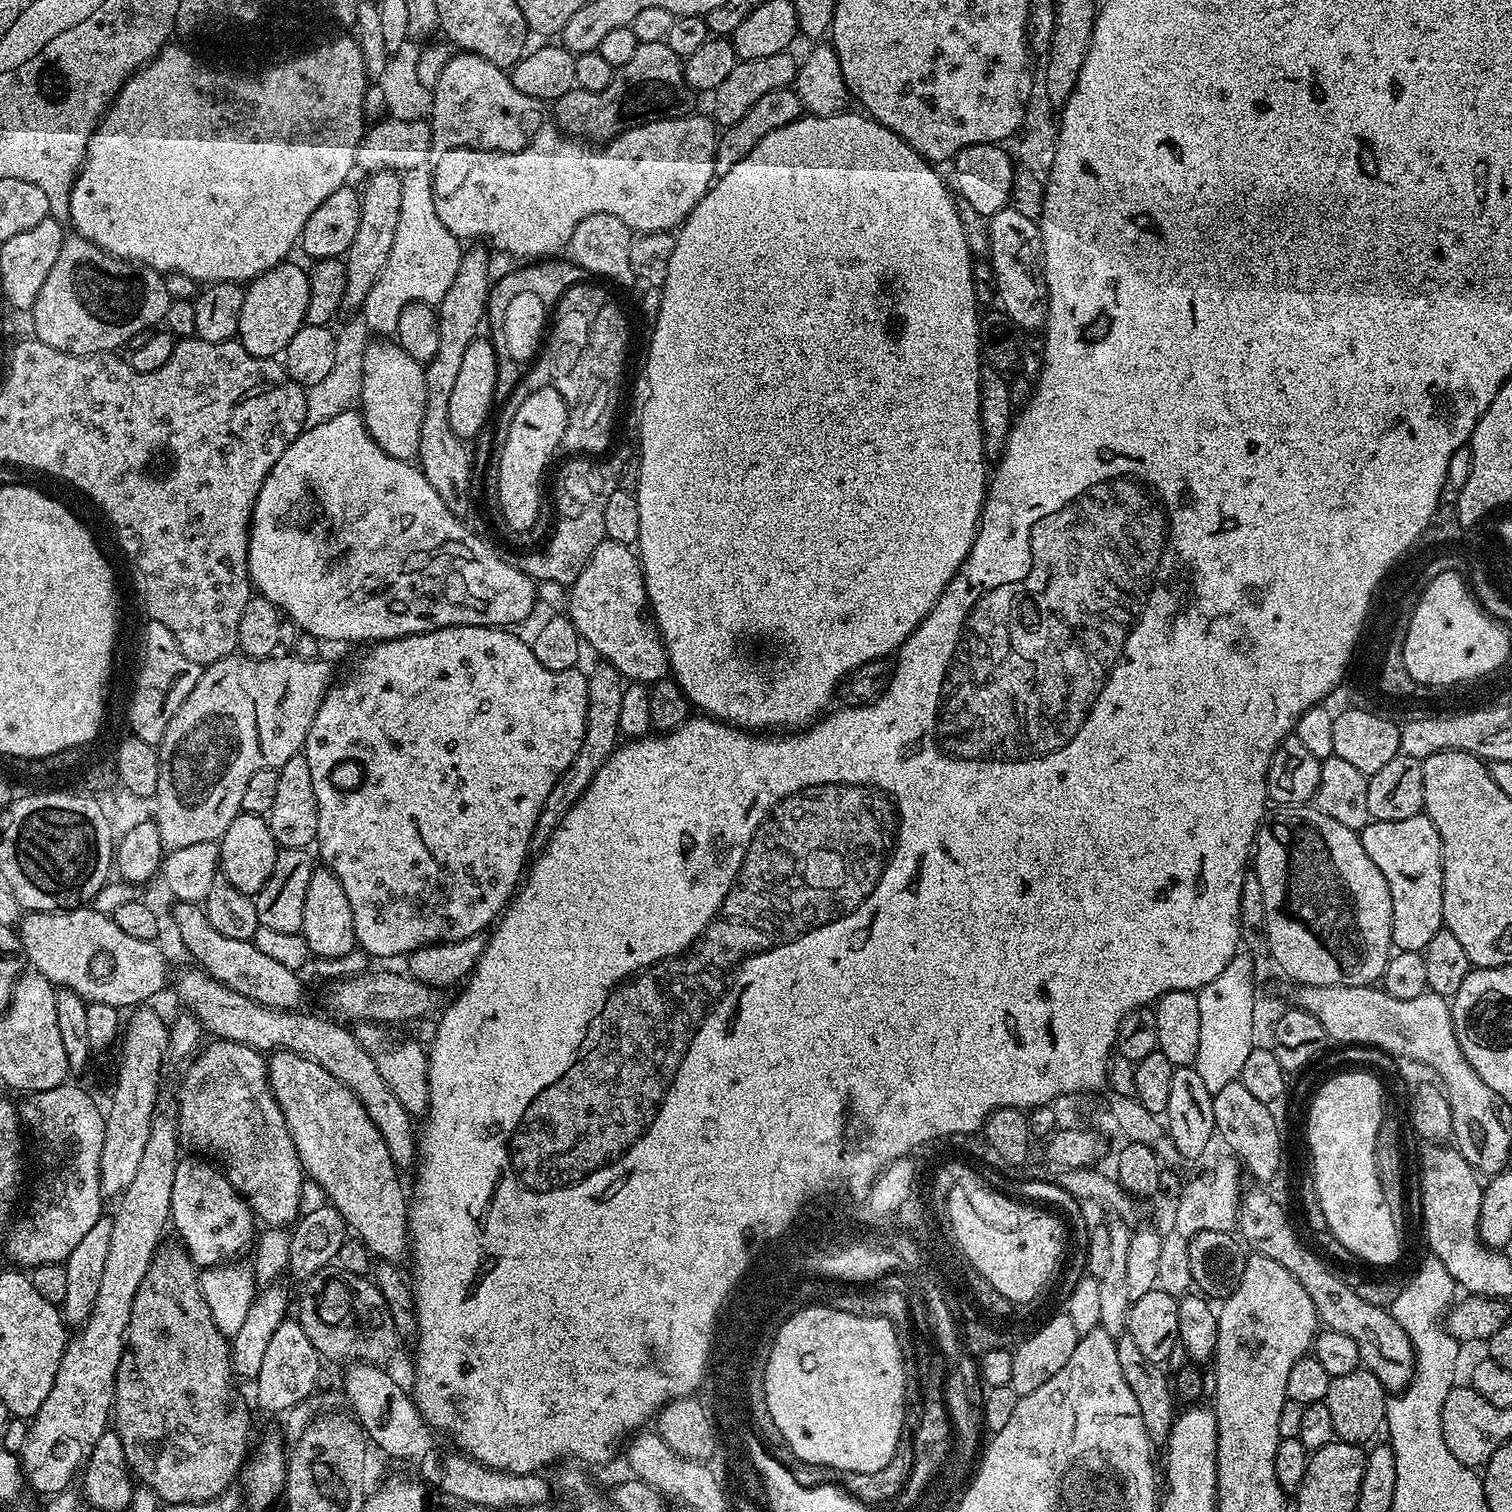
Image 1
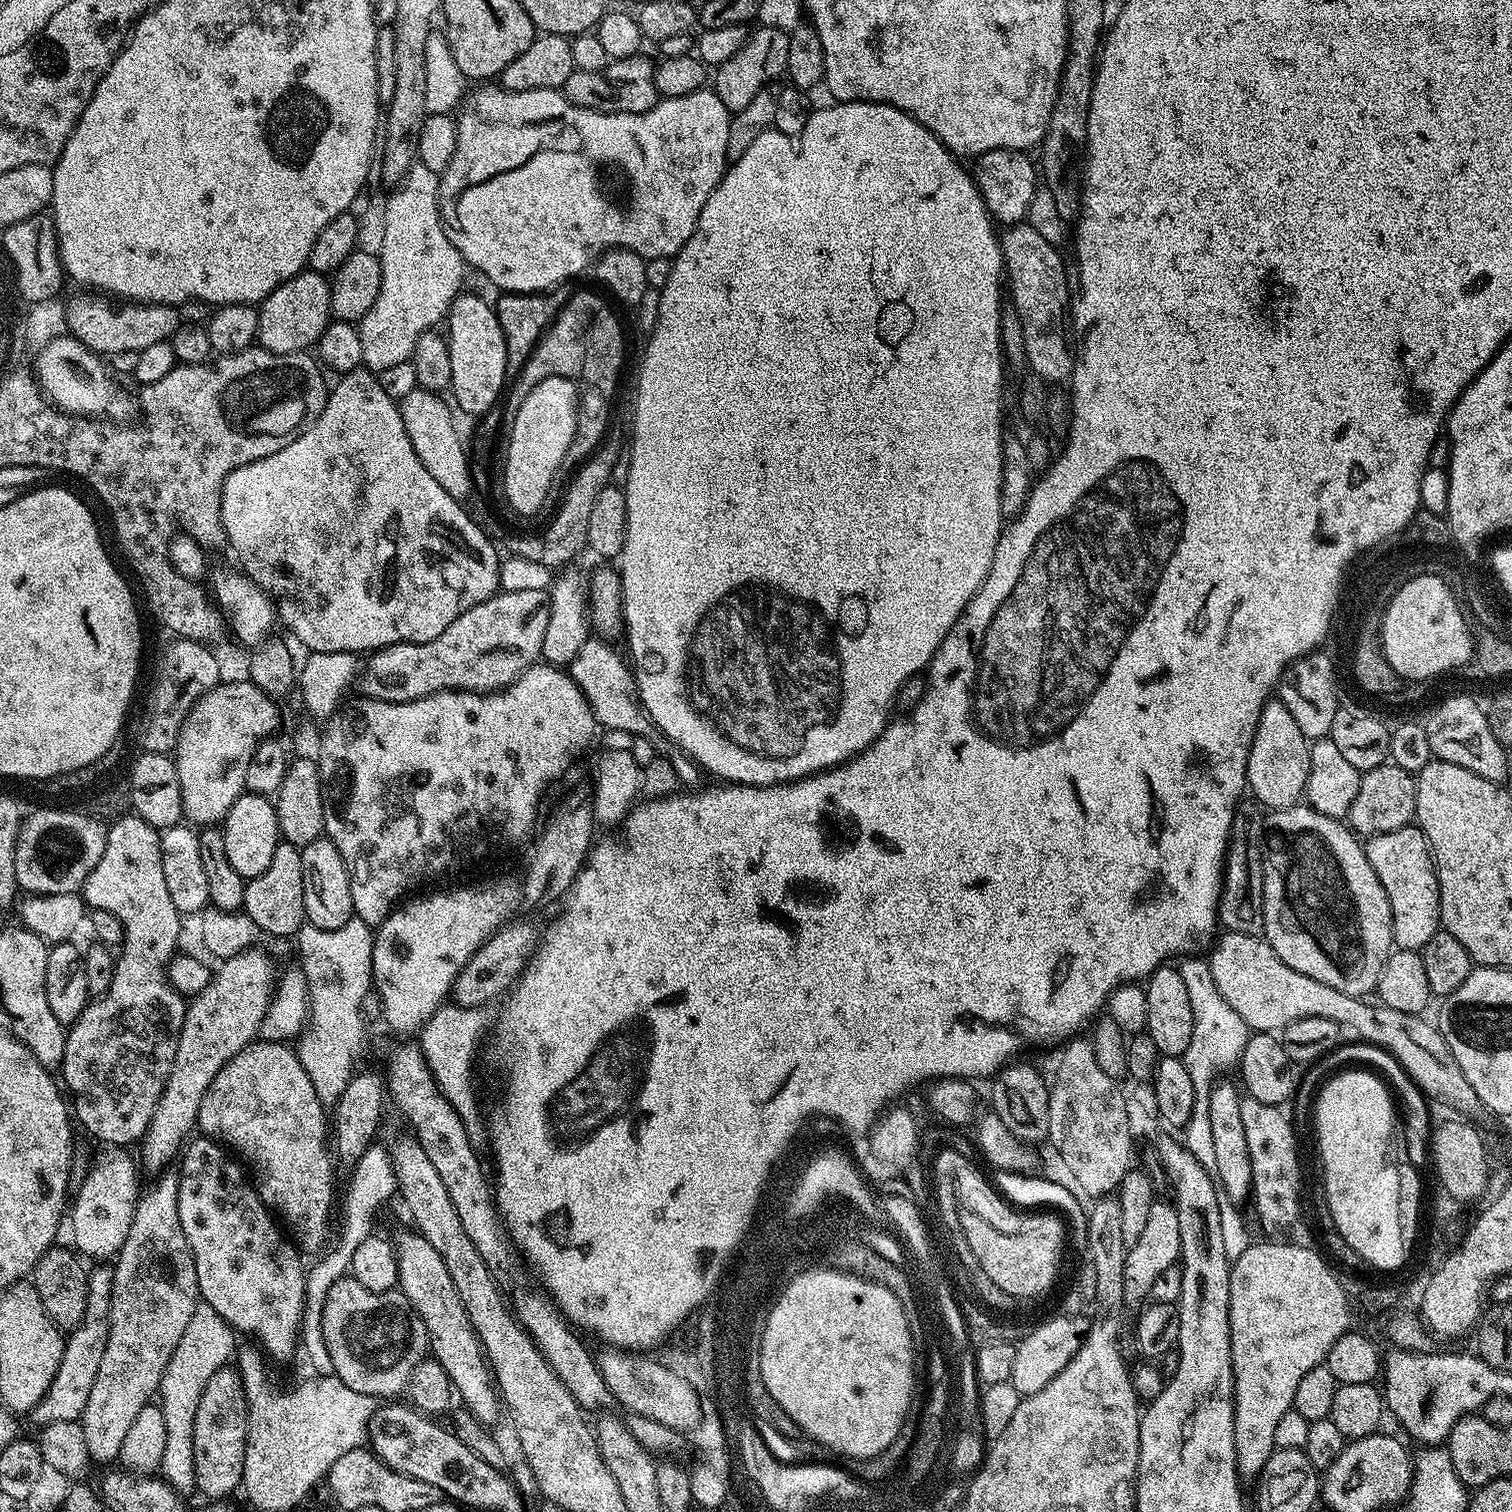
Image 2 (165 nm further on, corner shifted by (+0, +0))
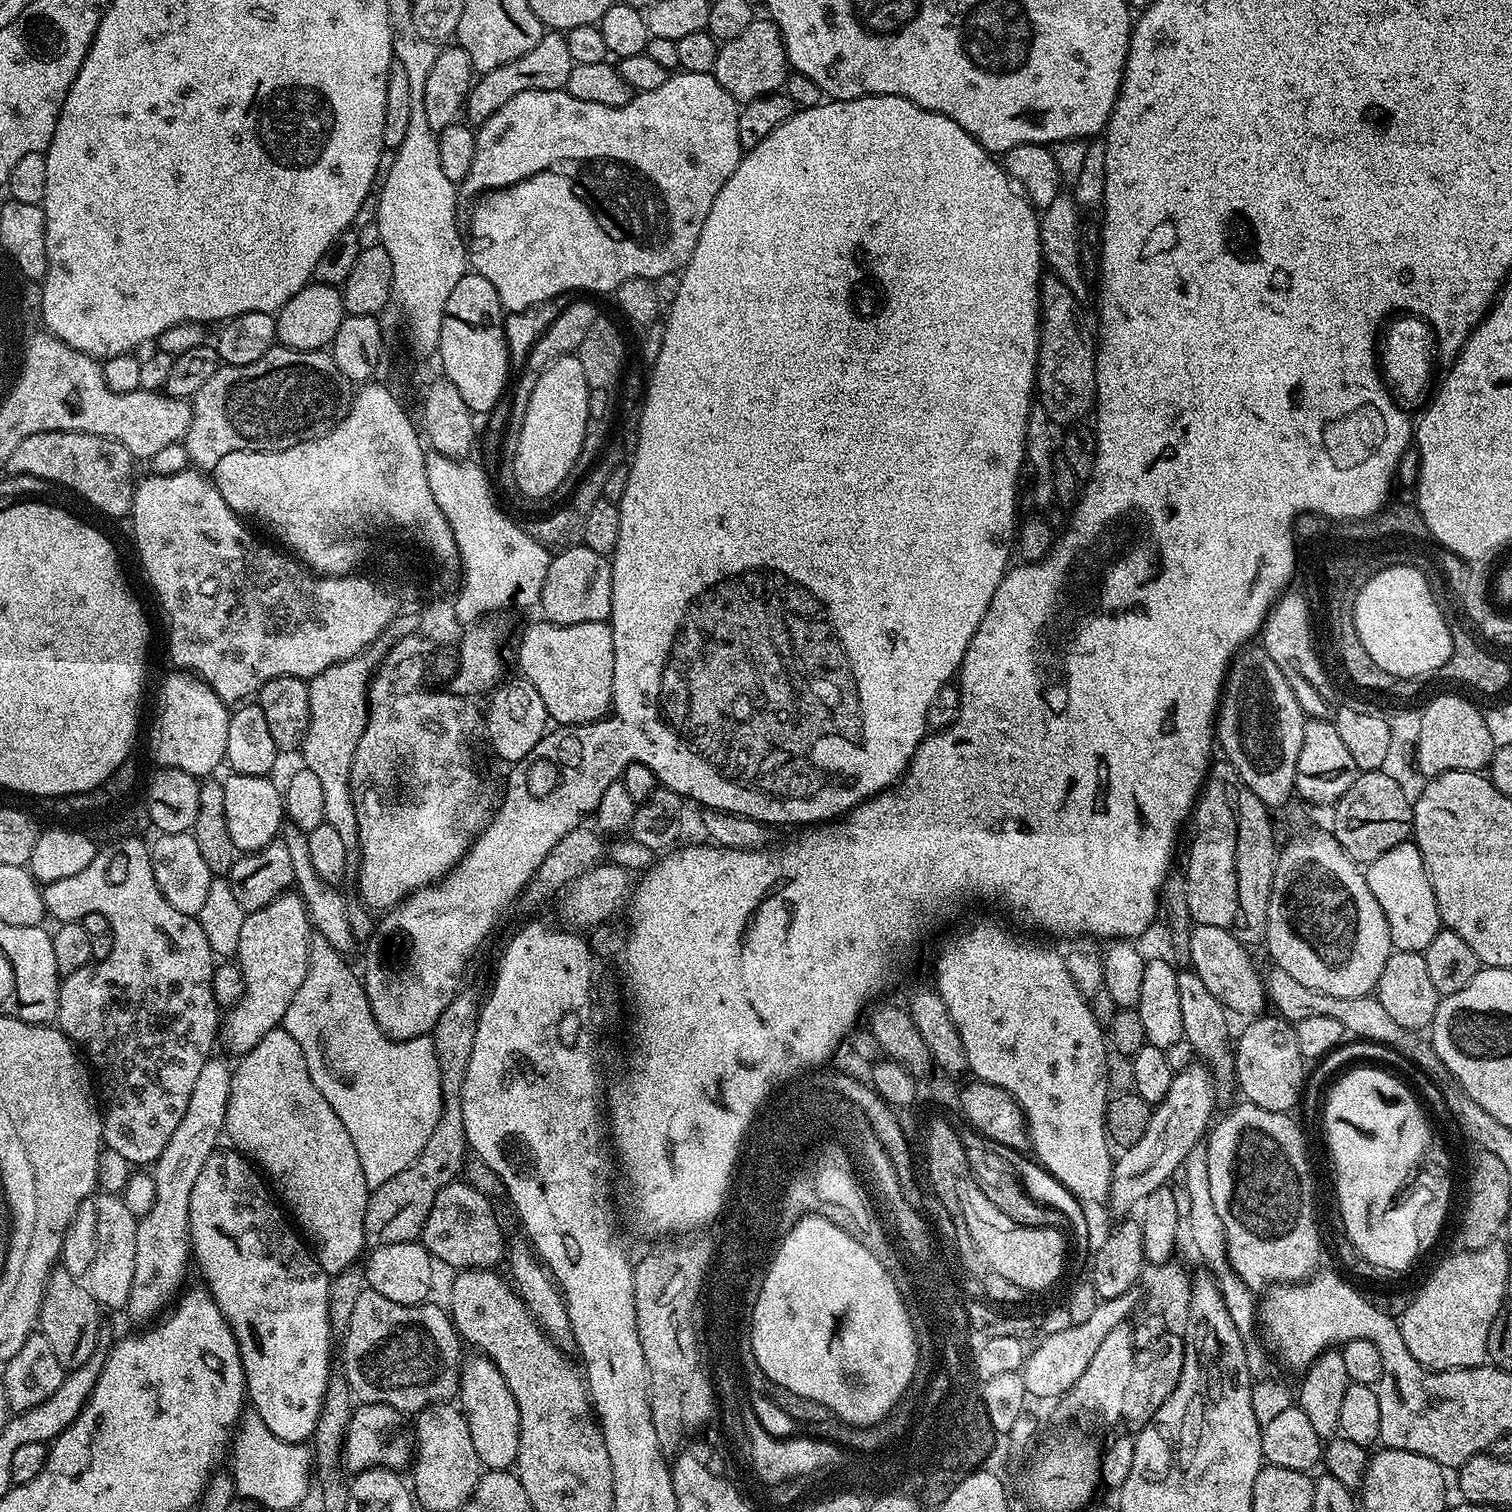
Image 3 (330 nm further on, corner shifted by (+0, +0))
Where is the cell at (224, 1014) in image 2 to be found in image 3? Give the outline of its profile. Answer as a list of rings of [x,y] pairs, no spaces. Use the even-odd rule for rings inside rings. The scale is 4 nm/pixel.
[[[285,894],[274,902],[270,902],[262,910],[254,910],[245,915],[242,922],[242,934],[238,938],[238,950],[235,959],[240,965],[240,973],[244,979],[244,996],[227,1009],[222,1020],[222,1044],[235,1054],[249,1052],[270,1030],[283,1025],[286,1008],[294,999],[294,994],[306,979],[307,966],[310,962],[309,940],[314,927],[309,919],[308,908],[299,894]]]

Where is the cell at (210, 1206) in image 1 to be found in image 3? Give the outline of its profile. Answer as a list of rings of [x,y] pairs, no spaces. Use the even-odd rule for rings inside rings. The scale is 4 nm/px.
[[[222,1148],[212,1152],[210,1158],[206,1160],[205,1166],[202,1166],[198,1179],[194,1181],[194,1190],[190,1190],[188,1235],[190,1237],[190,1252],[194,1257],[195,1267],[196,1264],[200,1267],[200,1272],[204,1275],[205,1280],[203,1280],[203,1283],[208,1291],[211,1292],[212,1297],[216,1299],[216,1304],[222,1310],[224,1317],[228,1319],[228,1325],[231,1326],[234,1338],[238,1342],[238,1350],[244,1367],[247,1403],[258,1414],[258,1417],[262,1418],[262,1422],[266,1424],[270,1433],[280,1438],[282,1442],[304,1444],[311,1441],[315,1434],[315,1426],[318,1424],[323,1400],[326,1398],[328,1379],[334,1373],[334,1367],[332,1367],[332,1338],[334,1338],[334,1331],[331,1326],[331,1320],[328,1317],[330,1314],[331,1292],[328,1273],[322,1270],[322,1266],[317,1262],[311,1247],[301,1239],[297,1229],[290,1223],[289,1217],[282,1211],[281,1205],[274,1199],[265,1177],[257,1171],[253,1163],[243,1153],[230,1148],[226,1148],[226,1150]]]

